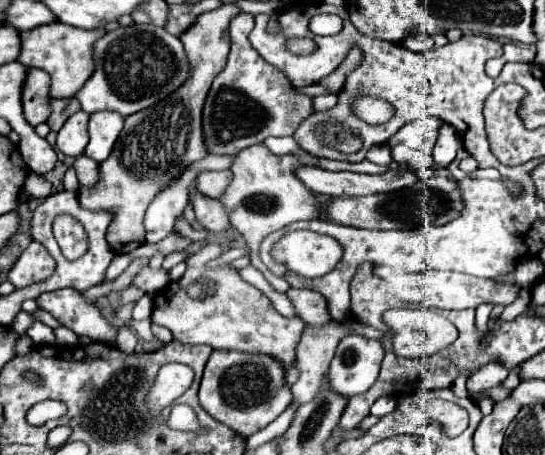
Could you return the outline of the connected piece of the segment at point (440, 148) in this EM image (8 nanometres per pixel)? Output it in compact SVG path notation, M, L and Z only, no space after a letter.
M447 124L447 132L451 132L449 138L437 138L435 152L433 152L435 164L441 166L441 168L443 168L443 166L449 166L449 162L455 158L457 150L461 148L461 136L459 136L457 128L451 126L451 124Z

